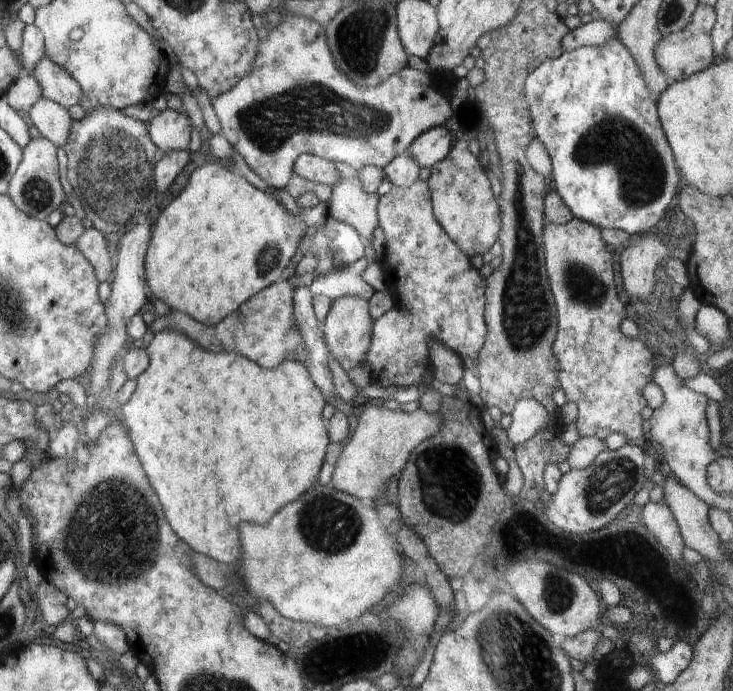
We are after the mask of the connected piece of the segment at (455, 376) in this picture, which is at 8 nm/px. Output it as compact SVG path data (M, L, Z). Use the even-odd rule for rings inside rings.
M430 340L430 363L436 380L452 386L461 382L465 360L436 340Z

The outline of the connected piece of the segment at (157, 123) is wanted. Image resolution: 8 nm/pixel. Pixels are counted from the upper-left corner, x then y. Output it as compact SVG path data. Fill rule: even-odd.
M167 108L155 112L147 128L154 146L166 154L170 150L188 150L190 132L195 126L187 113Z

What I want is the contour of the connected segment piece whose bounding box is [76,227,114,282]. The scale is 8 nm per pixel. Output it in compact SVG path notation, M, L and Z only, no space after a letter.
M95 227L84 229L84 234L78 239L76 245L86 260L97 269L98 280L110 282L114 266L106 248L104 234Z

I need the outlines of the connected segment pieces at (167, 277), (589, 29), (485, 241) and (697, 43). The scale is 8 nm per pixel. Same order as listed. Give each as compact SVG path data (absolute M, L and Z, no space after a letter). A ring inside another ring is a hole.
M205 163L198 166L198 168L190 174L190 179L184 190L158 214L158 218L156 218L156 222L153 224L152 240L150 240L145 256L145 280L148 286L150 286L151 292L157 300L164 302L172 311L184 310L184 312L188 313L188 316L192 316L192 318L198 320L200 324L202 324L202 322L216 324L216 322L224 320L228 314L238 310L239 306L242 306L248 298L252 298L252 296L260 292L263 288L266 288L269 284L282 282L282 272L288 264L290 264L296 252L298 252L301 238L307 238L305 233L306 230L308 230L308 226L324 226L326 219L330 216L328 204L322 201L316 204L314 208L300 207L299 209L300 212L298 212L298 214L288 212L281 201L272 198L270 193L254 187L238 171L232 172L232 170L228 170L228 168L224 168L224 166L215 163Z
M598 19L581 24L570 30L562 39L563 52L572 52L581 46L602 46L610 38L618 37L618 27L606 20Z
M458 141L450 149L448 156L434 164L427 181L430 189L431 205L438 224L444 232L460 246L468 257L483 256L500 236L502 216L499 198L490 188L490 180L483 168L468 148L468 142Z
M710 6L696 7L692 14L692 20L688 26L684 26L680 32L663 36L654 48L654 58L666 76L669 85L676 84L680 80L686 80L698 72L707 69L714 62L714 47L712 46L712 29L716 22L715 8Z

